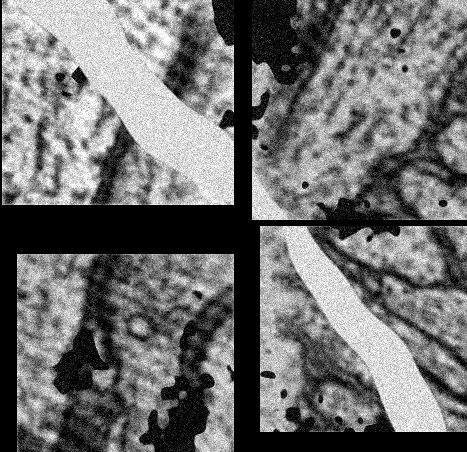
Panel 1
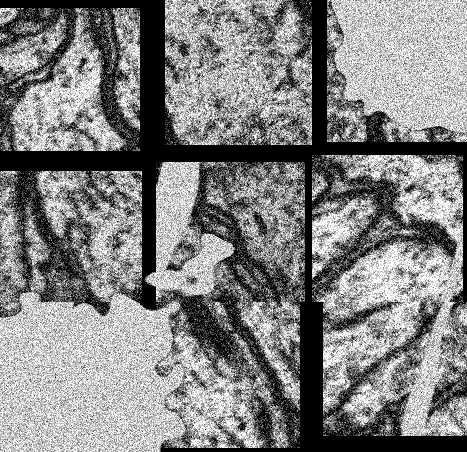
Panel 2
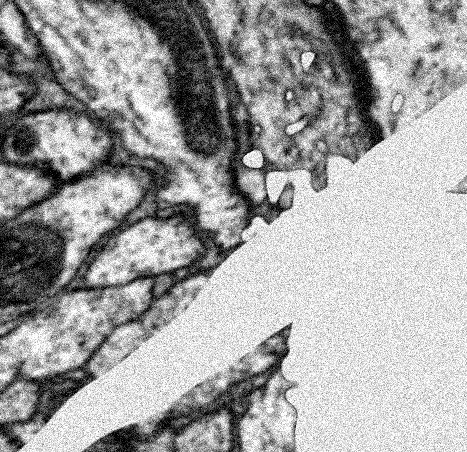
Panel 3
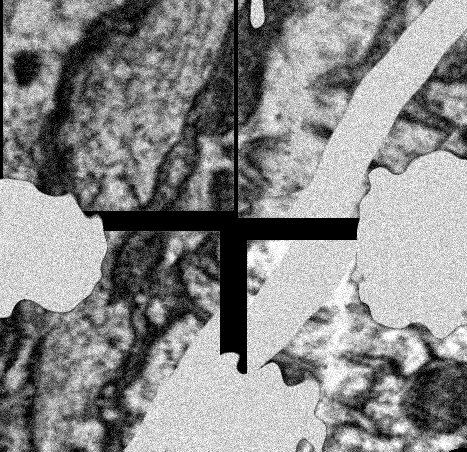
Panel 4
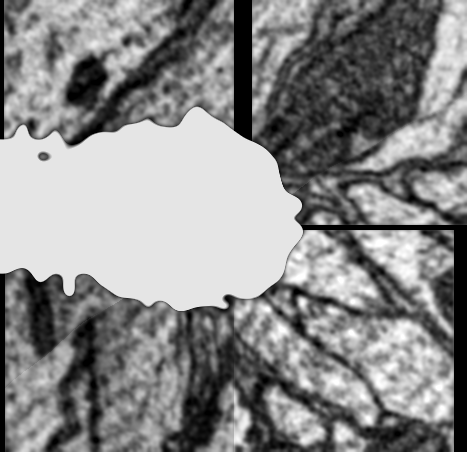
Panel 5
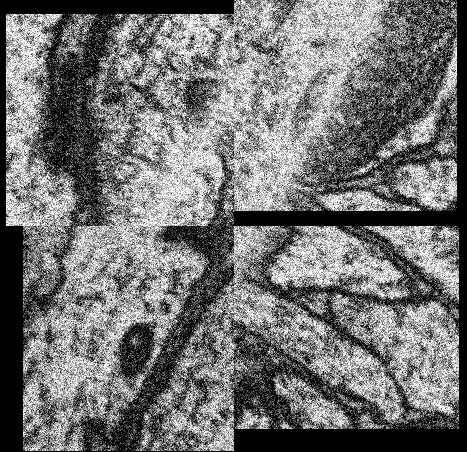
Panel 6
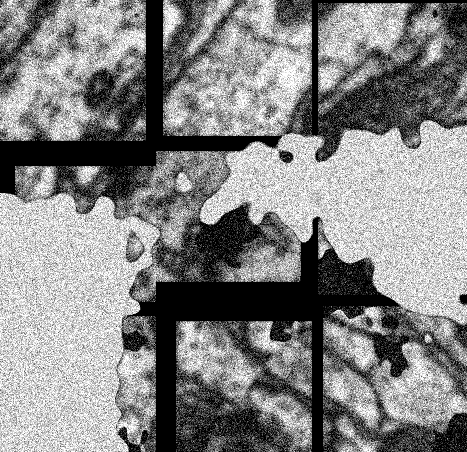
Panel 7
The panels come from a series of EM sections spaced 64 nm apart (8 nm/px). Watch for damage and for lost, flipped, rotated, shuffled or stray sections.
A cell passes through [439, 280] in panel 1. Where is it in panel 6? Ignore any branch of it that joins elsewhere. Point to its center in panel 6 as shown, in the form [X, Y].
[320, 256]

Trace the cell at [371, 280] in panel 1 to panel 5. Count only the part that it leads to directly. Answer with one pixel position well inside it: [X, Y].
[284, 301]

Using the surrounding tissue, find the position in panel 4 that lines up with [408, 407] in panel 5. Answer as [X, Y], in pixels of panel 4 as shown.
[451, 348]

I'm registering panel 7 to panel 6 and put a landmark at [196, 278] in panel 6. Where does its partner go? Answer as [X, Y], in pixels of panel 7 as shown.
[184, 28]

